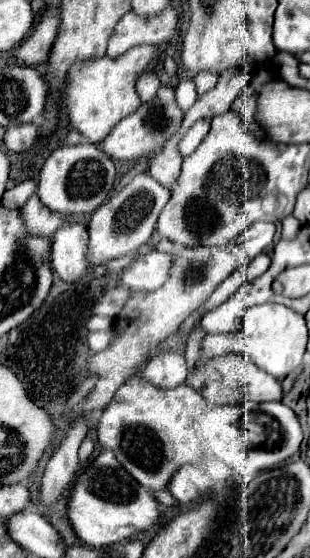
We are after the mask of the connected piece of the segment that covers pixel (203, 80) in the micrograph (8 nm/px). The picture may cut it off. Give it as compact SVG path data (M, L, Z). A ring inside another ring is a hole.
M197 72L193 76L193 82L197 84L197 94L201 96L201 94L209 92L217 84L217 78L219 76L215 76L215 72Z

